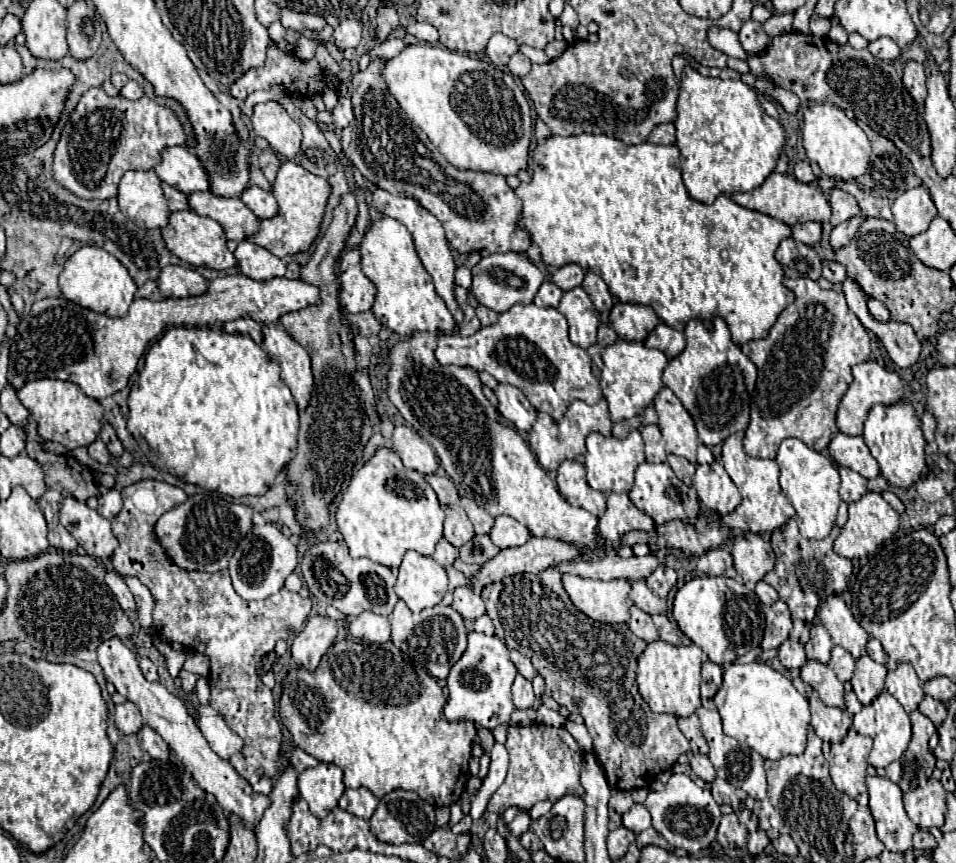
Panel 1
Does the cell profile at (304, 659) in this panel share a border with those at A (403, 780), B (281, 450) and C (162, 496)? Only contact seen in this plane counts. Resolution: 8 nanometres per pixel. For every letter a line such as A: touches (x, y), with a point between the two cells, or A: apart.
A: touches (318, 663)
B: apart
C: touches (302, 627)

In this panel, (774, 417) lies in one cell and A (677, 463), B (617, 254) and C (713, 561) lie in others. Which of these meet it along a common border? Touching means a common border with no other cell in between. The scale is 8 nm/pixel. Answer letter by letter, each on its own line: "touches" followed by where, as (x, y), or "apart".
A: apart
B: touches (778, 315)
C: apart

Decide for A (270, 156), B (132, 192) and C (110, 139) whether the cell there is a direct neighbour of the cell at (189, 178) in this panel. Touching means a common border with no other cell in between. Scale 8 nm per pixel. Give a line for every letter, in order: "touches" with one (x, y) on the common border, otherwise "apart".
A: apart
B: touches (157, 175)
C: touches (165, 148)

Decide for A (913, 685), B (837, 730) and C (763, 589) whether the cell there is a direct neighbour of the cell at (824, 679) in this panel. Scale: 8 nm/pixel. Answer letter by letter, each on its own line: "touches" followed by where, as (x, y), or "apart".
A: apart
B: touches (827, 704)
C: apart

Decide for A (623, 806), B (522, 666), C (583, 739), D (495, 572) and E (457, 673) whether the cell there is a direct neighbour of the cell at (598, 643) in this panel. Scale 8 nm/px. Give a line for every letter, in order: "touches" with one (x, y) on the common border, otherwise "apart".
A: touches (621, 790)
B: touches (527, 657)
C: touches (589, 735)
D: touches (498, 581)
E: touches (502, 640)

